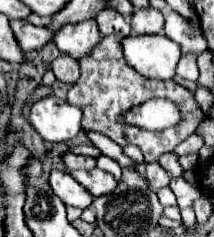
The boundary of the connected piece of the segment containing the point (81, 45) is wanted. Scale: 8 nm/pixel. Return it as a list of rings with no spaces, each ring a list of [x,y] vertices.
[[[96,19],[64,25],[54,35],[54,43],[58,45],[58,49],[62,49],[64,53],[68,53],[74,59],[80,59],[86,53],[90,53],[90,49],[98,41],[100,41],[100,31],[98,31],[98,25],[96,25]]]

